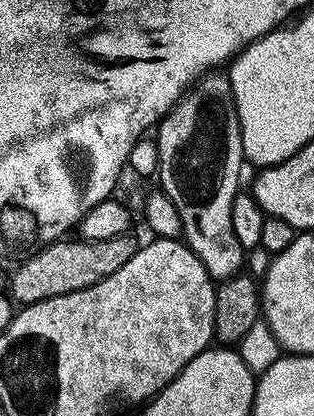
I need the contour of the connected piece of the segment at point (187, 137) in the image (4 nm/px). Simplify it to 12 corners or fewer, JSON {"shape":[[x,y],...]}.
{"shape":[[230,77],[157,123],[158,185],[212,280],[244,269],[245,159]]}

